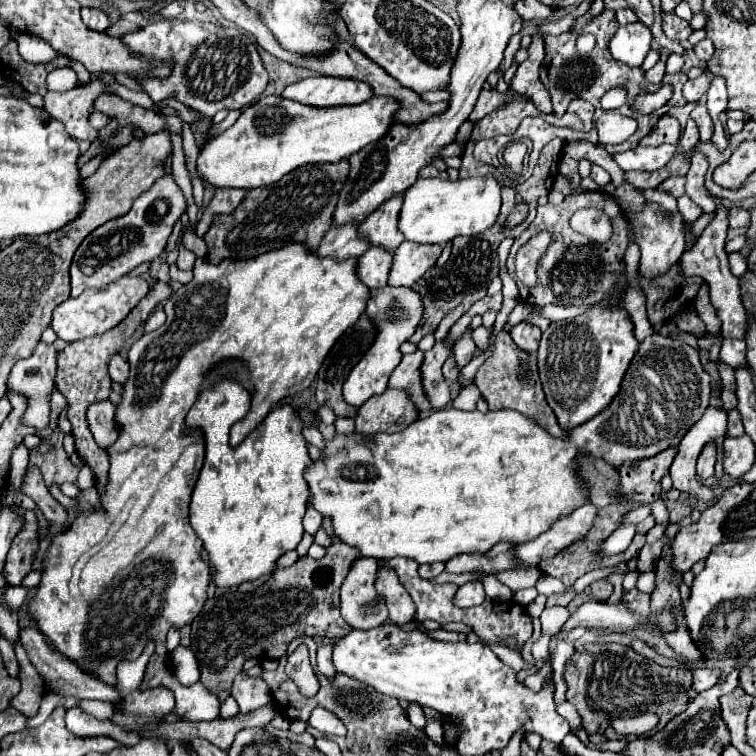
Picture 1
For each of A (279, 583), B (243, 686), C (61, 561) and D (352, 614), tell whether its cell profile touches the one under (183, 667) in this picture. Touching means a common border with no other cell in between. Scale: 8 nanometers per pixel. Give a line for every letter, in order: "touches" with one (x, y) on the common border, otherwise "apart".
A: touches (196, 660)
B: apart
C: touches (180, 681)
D: apart

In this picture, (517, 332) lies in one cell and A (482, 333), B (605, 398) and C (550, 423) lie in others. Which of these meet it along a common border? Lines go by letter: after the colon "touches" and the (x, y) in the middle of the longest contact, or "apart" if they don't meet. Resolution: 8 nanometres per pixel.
A: apart
B: touches (539, 342)
C: touches (516, 344)

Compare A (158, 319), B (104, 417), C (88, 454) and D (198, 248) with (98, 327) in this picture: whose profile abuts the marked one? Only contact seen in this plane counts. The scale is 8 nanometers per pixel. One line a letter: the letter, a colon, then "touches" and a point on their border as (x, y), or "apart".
A: apart
B: apart
C: touches (119, 322)
D: apart

